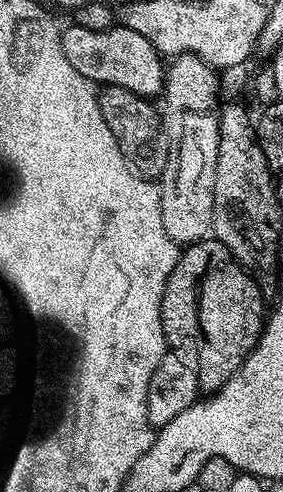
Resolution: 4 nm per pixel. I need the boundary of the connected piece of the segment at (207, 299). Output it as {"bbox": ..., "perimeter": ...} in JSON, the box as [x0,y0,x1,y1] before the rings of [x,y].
{"bbox":[188,238,267,394],"perimeter":[[[206,238],[188,247],[191,249],[191,256],[211,256],[213,260],[203,290],[203,326],[209,342],[203,352],[203,374],[197,374],[201,383],[200,391],[212,394],[218,392],[240,370],[241,363],[253,353],[253,347],[261,337],[267,308],[266,305],[265,308],[261,305],[263,292],[258,281],[246,272],[242,264],[221,264],[223,260],[230,260],[233,256],[227,246],[223,246],[215,238]]]}

